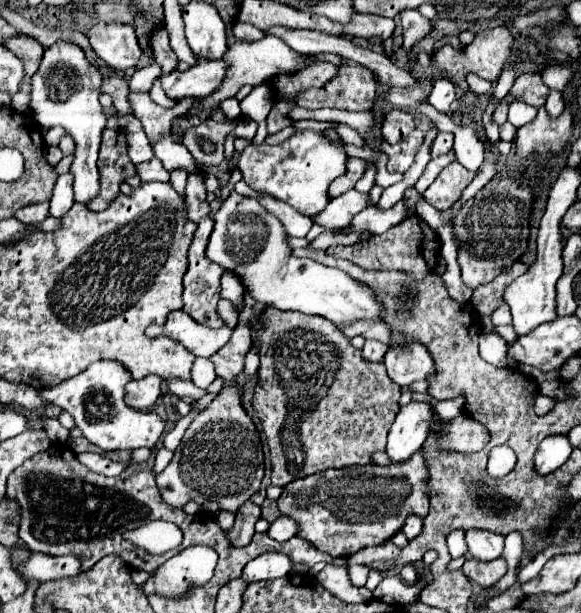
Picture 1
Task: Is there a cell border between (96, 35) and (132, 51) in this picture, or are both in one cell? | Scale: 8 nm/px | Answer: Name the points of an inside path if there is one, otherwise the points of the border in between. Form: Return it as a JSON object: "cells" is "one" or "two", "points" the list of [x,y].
{"cells":"one","points":[[96,39]]}

